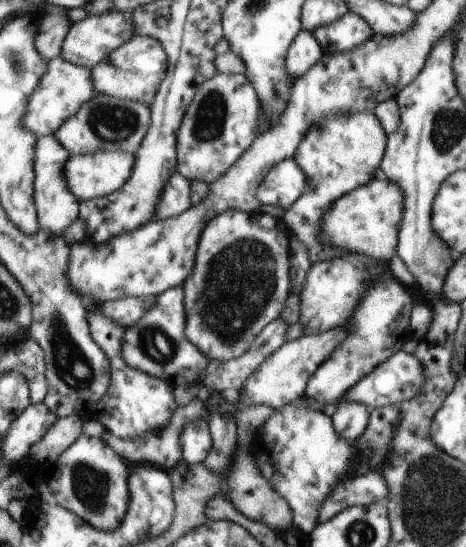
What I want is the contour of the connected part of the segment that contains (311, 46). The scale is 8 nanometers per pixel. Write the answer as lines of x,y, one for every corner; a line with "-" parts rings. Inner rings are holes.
302,29
291,43
287,51
287,71
293,79
304,75
310,67
323,56
323,51
314,34
310,30

